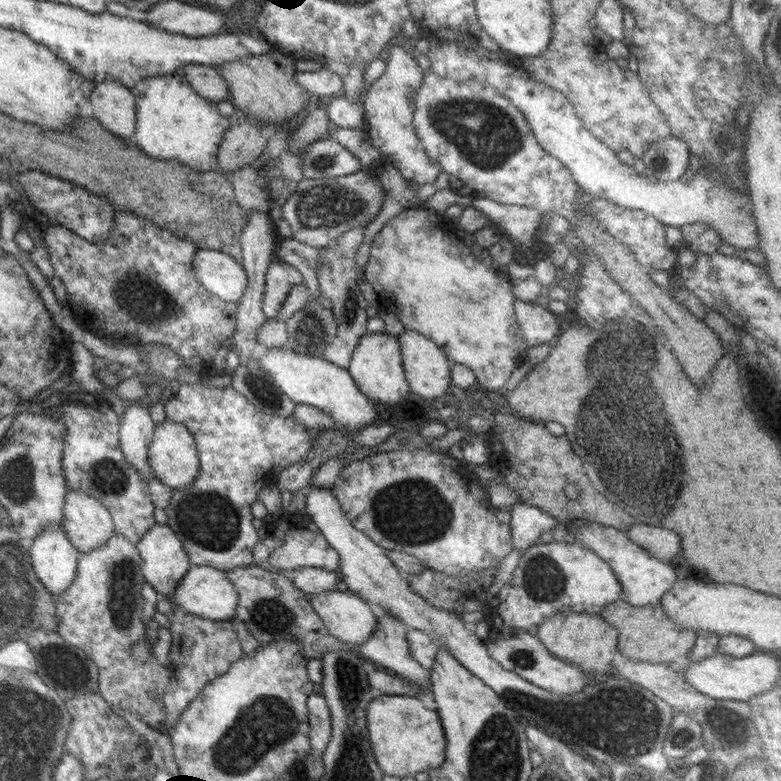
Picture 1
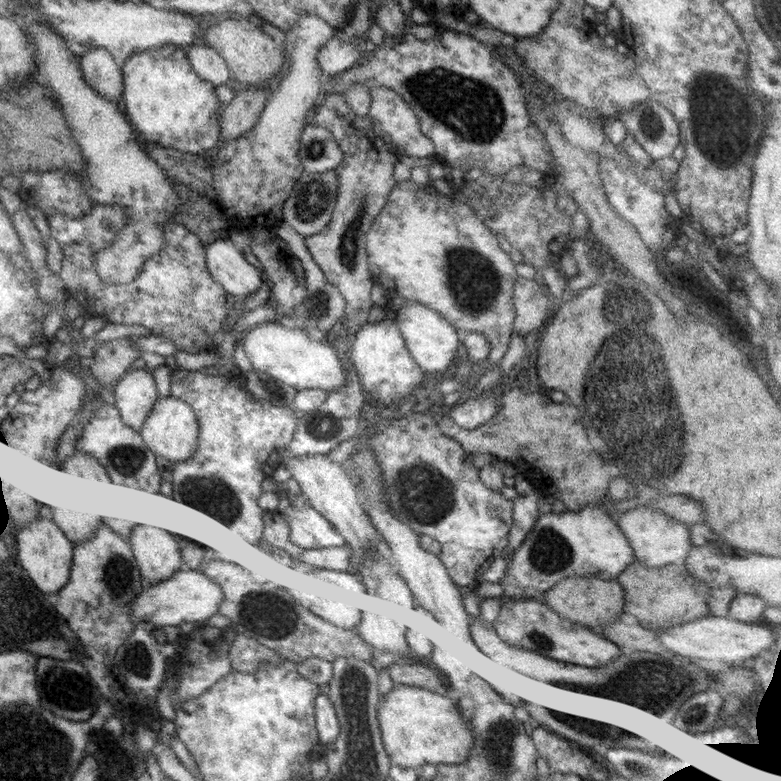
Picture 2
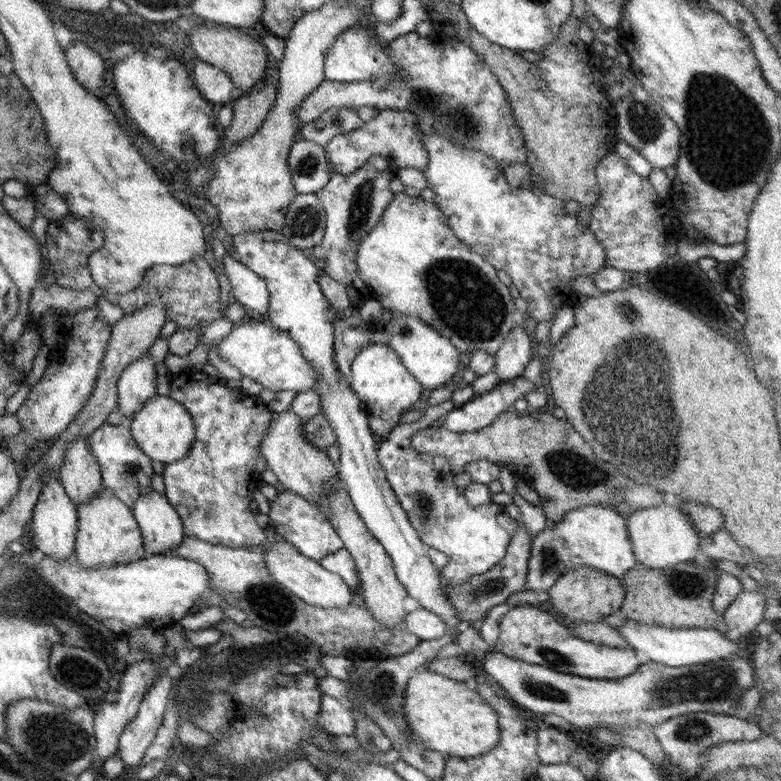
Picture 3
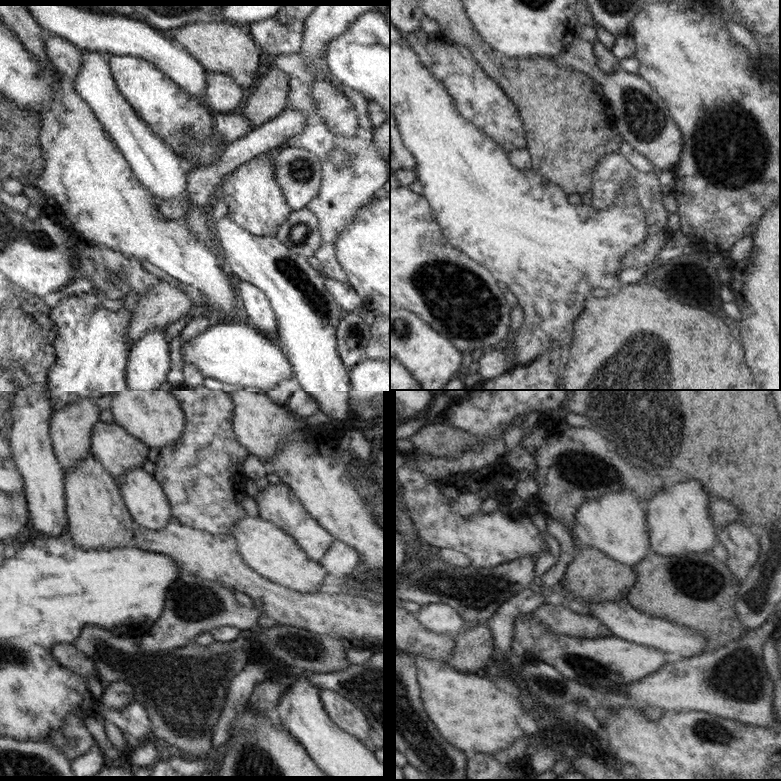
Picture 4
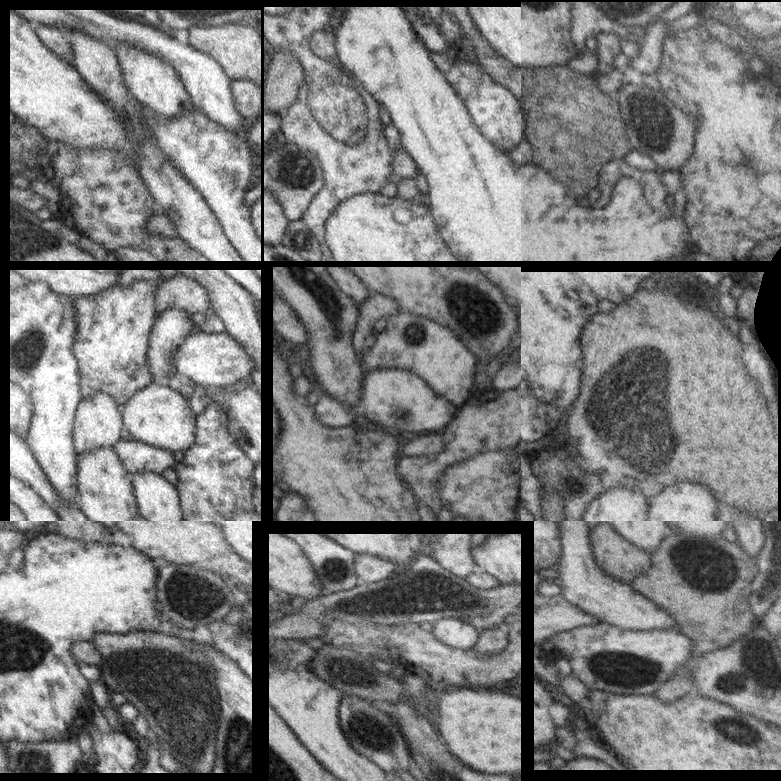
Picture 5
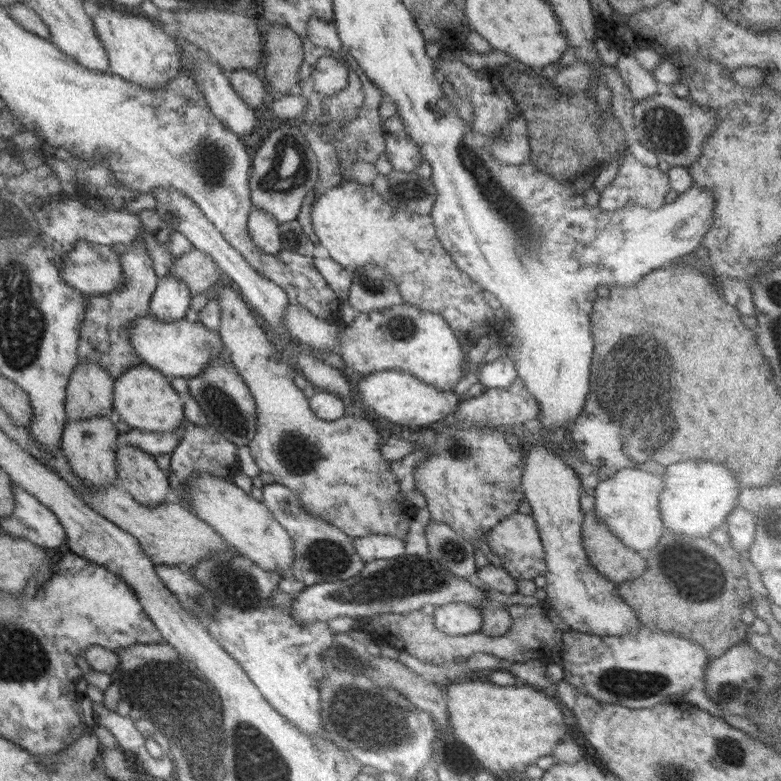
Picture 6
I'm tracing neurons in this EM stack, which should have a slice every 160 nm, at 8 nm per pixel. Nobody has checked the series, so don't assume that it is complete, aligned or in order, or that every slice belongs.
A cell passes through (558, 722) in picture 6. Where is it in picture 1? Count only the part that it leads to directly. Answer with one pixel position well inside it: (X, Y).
(407, 738)

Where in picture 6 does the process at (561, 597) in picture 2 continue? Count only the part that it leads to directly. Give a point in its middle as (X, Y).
(606, 553)

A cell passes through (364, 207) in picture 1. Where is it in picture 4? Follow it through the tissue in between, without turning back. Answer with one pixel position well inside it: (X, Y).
(300, 234)

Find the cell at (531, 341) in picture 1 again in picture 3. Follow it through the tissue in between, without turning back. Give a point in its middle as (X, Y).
(517, 349)

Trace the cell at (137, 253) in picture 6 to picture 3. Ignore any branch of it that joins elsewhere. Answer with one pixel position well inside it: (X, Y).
(73, 369)

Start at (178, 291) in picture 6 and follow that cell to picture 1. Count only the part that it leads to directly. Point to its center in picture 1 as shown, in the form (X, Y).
(137, 428)

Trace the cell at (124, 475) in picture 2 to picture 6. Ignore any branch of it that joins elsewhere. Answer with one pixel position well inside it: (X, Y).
(156, 444)

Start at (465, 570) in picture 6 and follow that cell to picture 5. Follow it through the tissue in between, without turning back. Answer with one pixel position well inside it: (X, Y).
(451, 549)

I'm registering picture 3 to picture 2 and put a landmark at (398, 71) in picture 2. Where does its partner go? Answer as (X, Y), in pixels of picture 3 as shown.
(394, 81)

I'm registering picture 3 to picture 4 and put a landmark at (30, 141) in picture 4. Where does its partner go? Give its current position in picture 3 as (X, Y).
(32, 136)

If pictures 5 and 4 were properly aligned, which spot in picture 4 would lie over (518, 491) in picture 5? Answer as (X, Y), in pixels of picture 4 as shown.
(511, 481)

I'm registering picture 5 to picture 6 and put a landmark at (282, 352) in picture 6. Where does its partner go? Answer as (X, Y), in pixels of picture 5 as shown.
(294, 359)

